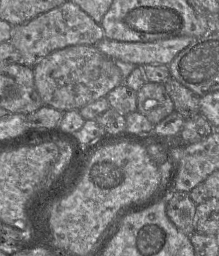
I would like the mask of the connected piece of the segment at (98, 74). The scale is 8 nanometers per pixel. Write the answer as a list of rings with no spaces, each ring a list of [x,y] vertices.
[[[73,45],[56,50],[33,67],[34,85],[43,102],[43,106],[49,106],[61,112],[79,110],[82,107],[106,97],[115,87],[123,83],[123,77],[115,61],[102,52],[95,45]]]

